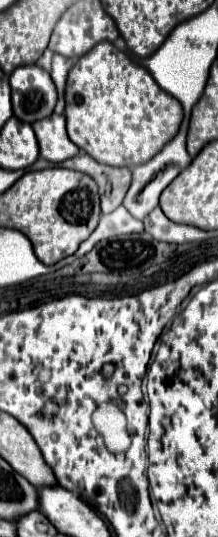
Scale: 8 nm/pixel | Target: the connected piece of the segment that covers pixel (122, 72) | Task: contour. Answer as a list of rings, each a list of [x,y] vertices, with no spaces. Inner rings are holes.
[[[99,42],[91,52],[81,56],[77,64],[71,68],[65,90],[65,116],[67,116],[67,132],[69,138],[95,160],[111,166],[139,166],[145,164],[151,156],[155,156],[177,132],[183,120],[181,104],[159,88],[159,84],[151,78],[149,70],[131,62],[129,56],[117,50],[111,42]]]

